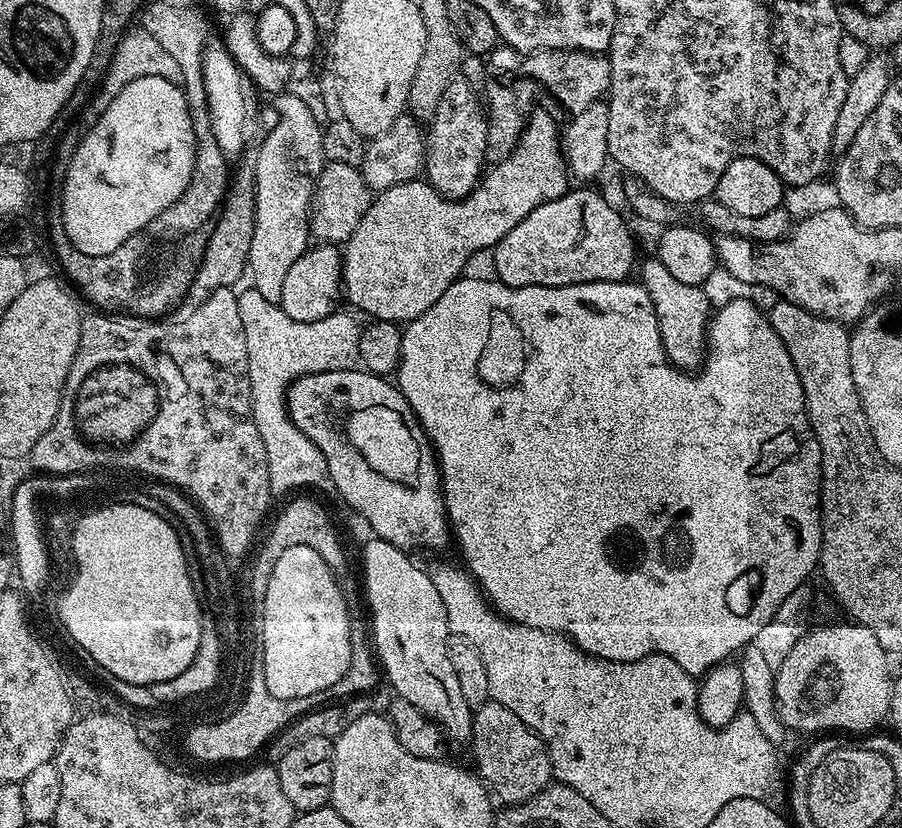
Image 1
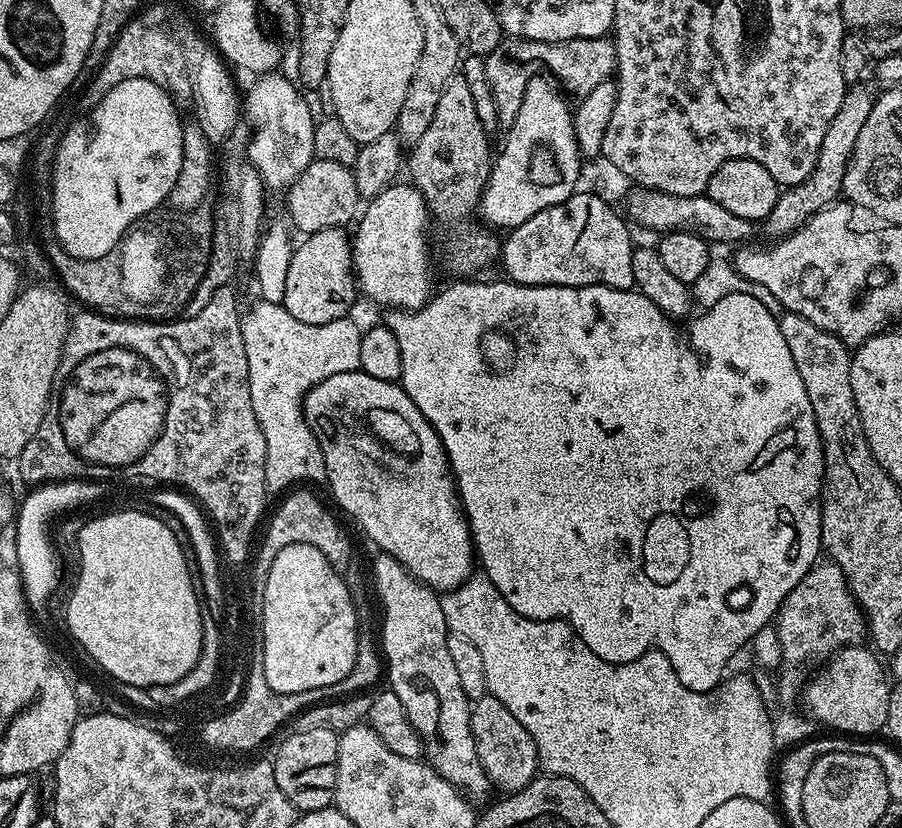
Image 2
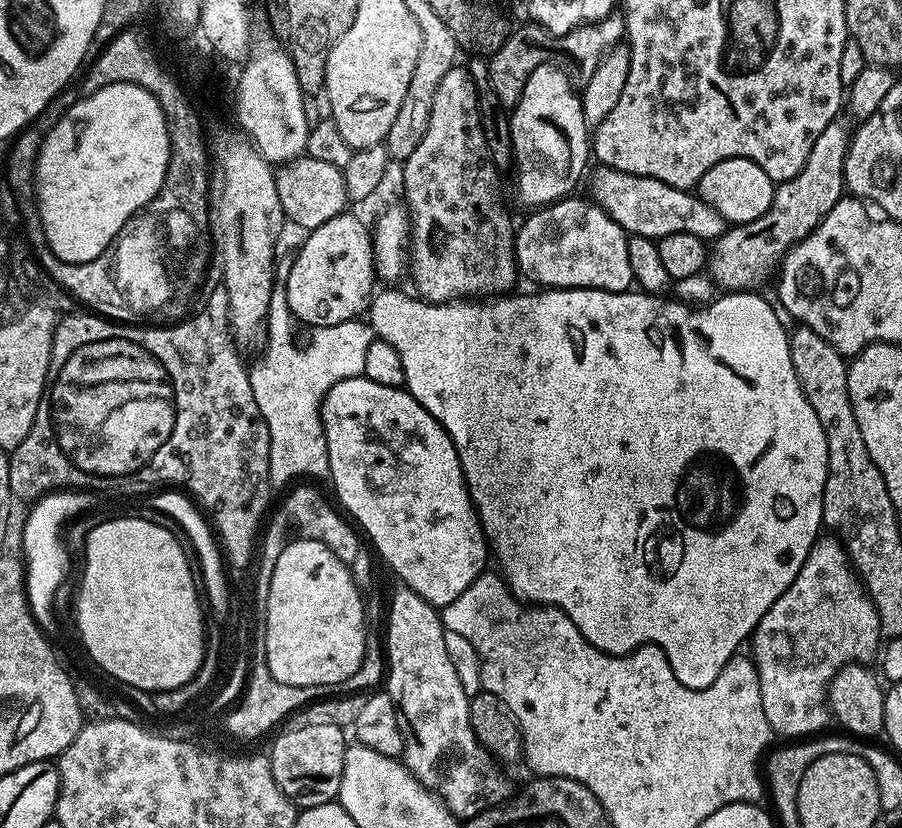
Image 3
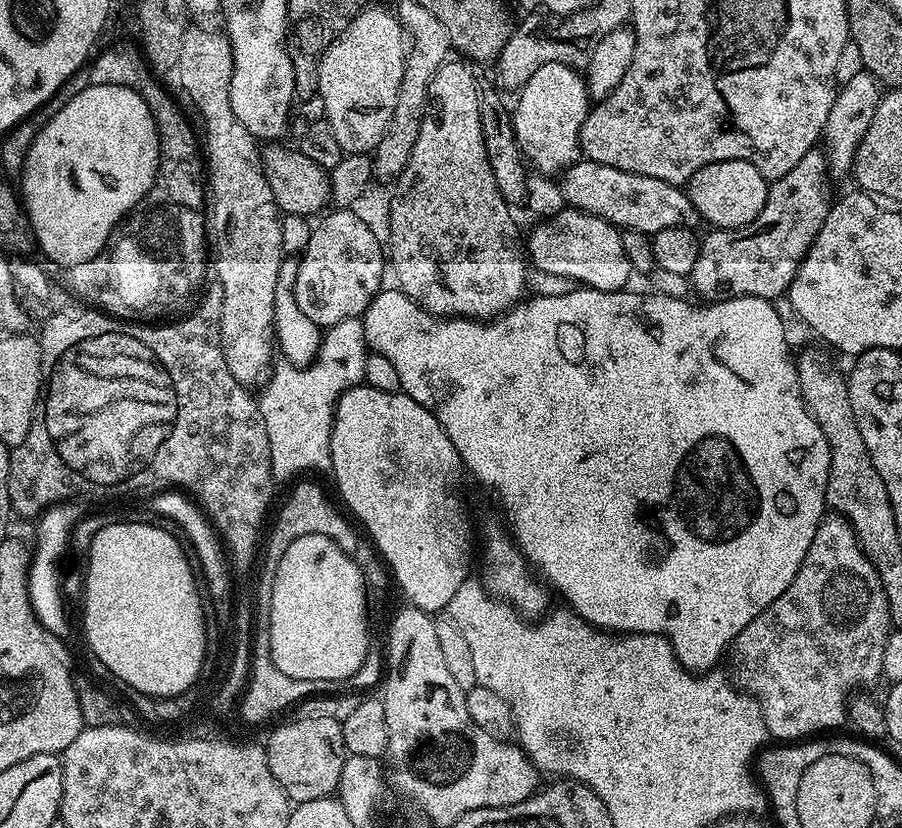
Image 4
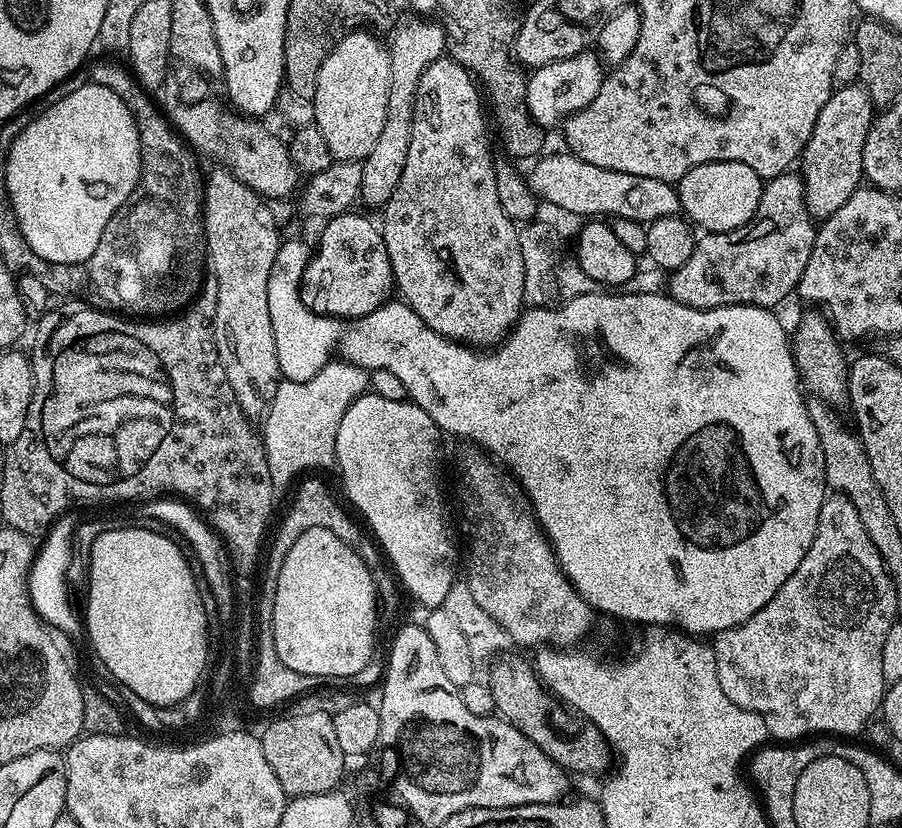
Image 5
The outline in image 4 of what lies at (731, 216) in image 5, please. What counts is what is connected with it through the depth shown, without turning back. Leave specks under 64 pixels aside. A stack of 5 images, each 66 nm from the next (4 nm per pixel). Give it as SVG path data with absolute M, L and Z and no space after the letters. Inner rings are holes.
M727 160L702 166L702 170L695 172L688 180L686 191L690 202L694 202L701 221L705 225L712 224L708 226L719 230L741 228L754 222L754 218L758 218L758 214L762 214L766 206L768 186L769 181L765 180L764 175L750 162Z

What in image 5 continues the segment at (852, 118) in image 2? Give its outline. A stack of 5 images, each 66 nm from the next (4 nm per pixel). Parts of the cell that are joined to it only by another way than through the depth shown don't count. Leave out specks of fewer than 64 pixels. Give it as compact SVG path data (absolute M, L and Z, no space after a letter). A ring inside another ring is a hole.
M789 170L765 183L754 218L734 230L701 235L694 254L667 277L667 295L691 308L721 308L749 304L775 309L800 287L802 270L810 262L817 221L808 213L804 182Z

